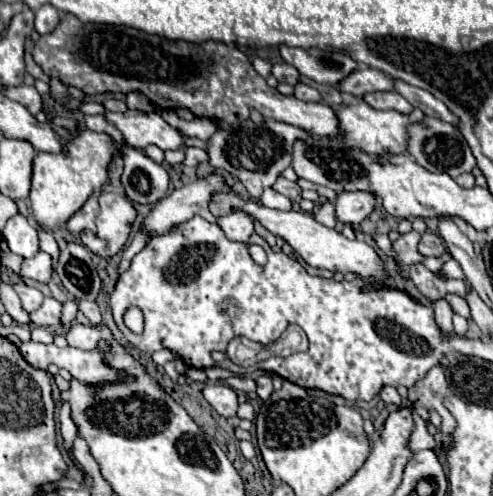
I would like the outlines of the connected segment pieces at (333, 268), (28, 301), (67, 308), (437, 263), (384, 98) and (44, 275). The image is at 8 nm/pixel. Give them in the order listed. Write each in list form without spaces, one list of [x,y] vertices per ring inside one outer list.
[[[216,194],[212,204],[210,204],[210,212],[214,216],[228,214],[230,208],[240,208],[246,214],[258,218],[266,230],[270,230],[272,234],[284,238],[294,248],[294,252],[298,252],[306,260],[306,264],[310,264],[310,266],[326,268],[330,272],[342,272],[342,274],[354,272],[360,278],[376,278],[376,280],[386,278],[386,262],[380,254],[376,254],[376,250],[372,246],[368,246],[366,242],[360,242],[360,240],[348,240],[338,230],[326,228],[324,224],[316,222],[316,218],[312,218],[312,214],[308,214],[308,212],[270,210],[266,206],[260,206],[260,204],[252,202],[252,200],[246,202],[238,194]]]
[[[16,282],[16,284],[14,284],[14,290],[16,290],[16,294],[20,296],[22,308],[24,308],[28,314],[34,312],[36,308],[40,308],[40,304],[42,304],[42,300],[44,300],[44,296],[42,296],[40,290],[30,288],[30,286],[26,286],[24,282]]]
[[[66,300],[66,302],[64,302],[64,310],[62,310],[60,324],[62,324],[62,326],[70,326],[70,324],[74,324],[74,320],[76,320],[76,312],[78,312],[76,302],[74,302],[74,300]]]
[[[444,252],[444,254],[442,254],[442,256],[438,256],[438,258],[430,256],[430,258],[426,258],[426,260],[424,260],[424,266],[426,266],[428,270],[432,270],[432,272],[438,272],[438,270],[440,270],[440,268],[450,260],[450,258],[452,258],[452,256],[450,256],[448,252]]]
[[[372,92],[364,94],[364,102],[372,106],[374,110],[396,110],[402,114],[412,112],[412,106],[406,98],[402,98],[398,92]]]
[[[40,250],[34,258],[22,262],[20,276],[22,278],[34,278],[38,282],[46,282],[48,284],[50,272],[52,272],[52,258],[50,258],[50,254],[46,254],[46,252]]]

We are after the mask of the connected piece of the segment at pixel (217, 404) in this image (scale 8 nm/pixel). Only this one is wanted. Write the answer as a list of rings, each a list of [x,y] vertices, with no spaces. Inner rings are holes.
[[[206,384],[204,398],[224,418],[234,418],[238,412],[238,394],[226,384]]]

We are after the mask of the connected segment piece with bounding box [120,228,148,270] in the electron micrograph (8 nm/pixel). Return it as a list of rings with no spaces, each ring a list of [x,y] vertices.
[[[140,228],[140,230],[134,234],[134,238],[132,238],[130,246],[128,246],[128,248],[124,248],[124,252],[122,252],[120,270],[126,270],[126,268],[128,268],[130,258],[132,258],[136,252],[140,252],[140,250],[146,246],[146,242],[148,242],[148,230],[146,230],[146,228]]]

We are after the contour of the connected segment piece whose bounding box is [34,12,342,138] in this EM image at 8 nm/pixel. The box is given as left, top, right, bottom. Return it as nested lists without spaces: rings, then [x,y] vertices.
[[[62,12],[56,30],[46,36],[40,36],[38,42],[34,44],[34,60],[42,66],[42,70],[48,76],[56,76],[64,84],[84,90],[88,96],[102,94],[108,90],[140,92],[140,94],[148,96],[150,102],[156,106],[166,106],[170,110],[176,110],[180,106],[180,108],[188,108],[198,118],[210,118],[210,120],[218,118],[228,124],[234,124],[238,120],[240,122],[248,120],[250,112],[258,110],[264,118],[292,124],[314,136],[328,136],[328,138],[342,136],[338,132],[340,120],[332,106],[328,106],[324,102],[304,102],[294,96],[282,96],[278,90],[270,88],[266,84],[266,80],[260,74],[256,74],[256,70],[252,70],[252,64],[246,58],[246,54],[242,54],[238,48],[234,48],[234,44],[222,44],[222,42],[192,44],[192,42],[182,42],[182,40],[170,42],[168,38],[150,36],[142,30],[128,28],[128,26],[82,24],[72,14]]]

